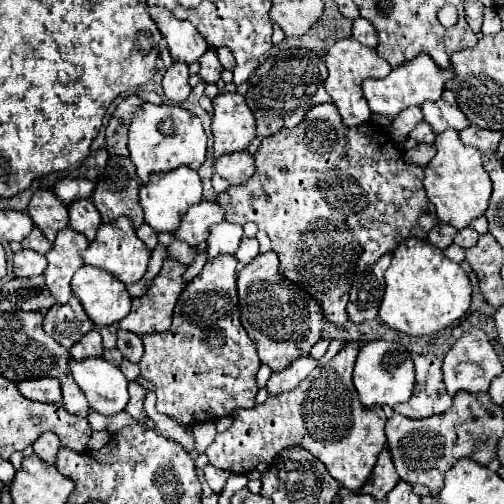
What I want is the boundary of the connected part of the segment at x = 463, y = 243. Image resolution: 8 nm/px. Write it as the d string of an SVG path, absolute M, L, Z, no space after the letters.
M464 227L464 229L460 229L460 231L456 233L454 243L460 245L462 249L466 249L466 247L474 247L474 243L478 241L478 237L480 237L480 235L478 235L472 227Z

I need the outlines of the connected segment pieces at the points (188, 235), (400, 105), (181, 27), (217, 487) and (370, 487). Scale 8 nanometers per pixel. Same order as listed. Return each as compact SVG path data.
M202 199L198 205L190 207L190 211L182 217L182 223L176 231L176 239L182 239L190 245L198 245L208 239L208 231L212 225L224 221L224 209L218 207L218 201Z
M418 53L412 61L402 63L400 67L392 69L388 77L384 79L368 79L366 83L362 83L362 91L364 97L370 105L370 111L386 115L386 117L396 117L402 109L412 107L412 105L422 105L424 101L434 101L442 95L444 91L444 83L452 77L452 69L440 69L428 53Z
M150 7L150 17L168 41L170 57L174 63L194 63L208 49L208 43L188 21L180 21L166 7Z
M206 465L206 467L204 467L204 479L206 479L206 483L210 485L210 489L212 489L214 493L222 491L222 487L224 487L224 483L226 483L226 475L230 475L230 473L228 473L228 471L222 471L222 469L214 467L214 465Z
M384 447L384 451L378 455L378 463L370 475L370 479L362 485L362 493L368 493L368 495L376 495L378 503L384 501L386 493L400 481L398 473L396 473L396 467L392 463L392 455L390 455L390 449Z

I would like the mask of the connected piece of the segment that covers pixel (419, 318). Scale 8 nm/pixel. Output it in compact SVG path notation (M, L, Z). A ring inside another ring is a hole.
M404 239L392 251L392 263L386 269L386 293L378 317L392 329L406 335L434 335L460 319L470 307L472 285L466 271L444 257L444 253L424 239Z

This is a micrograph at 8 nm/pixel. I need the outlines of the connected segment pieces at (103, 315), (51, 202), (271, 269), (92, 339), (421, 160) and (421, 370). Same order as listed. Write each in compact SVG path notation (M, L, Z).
M82 265L72 277L72 293L80 299L96 327L118 323L130 313L130 295L112 273Z
M36 191L28 203L28 215L48 241L54 241L56 233L68 227L68 209L52 191Z
M274 251L260 253L238 273L238 297L242 327L256 345L260 361L274 373L286 369L298 357L308 355L320 339L326 323L320 301L280 273L280 261Z
M92 329L90 333L86 333L86 337L82 337L78 343L74 343L70 347L70 357L76 361L88 359L88 357L102 357L102 337L96 329Z
M420 143L414 149L406 151L404 153L404 159L406 159L406 163L418 163L420 167L426 167L434 155L436 155L436 147L434 145Z
M420 355L414 359L414 365L414 393L406 403L398 405L396 411L412 419L424 419L446 411L452 405L452 397L446 393L446 387L442 383L442 359L434 355Z

